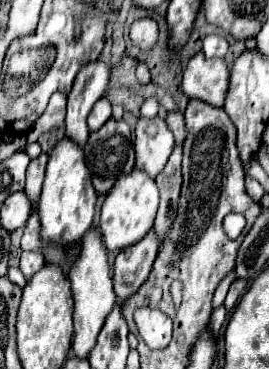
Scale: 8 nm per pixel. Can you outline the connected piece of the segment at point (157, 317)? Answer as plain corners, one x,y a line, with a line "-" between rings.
158,311
134,313
140,337
150,349
164,349
172,339
172,319

